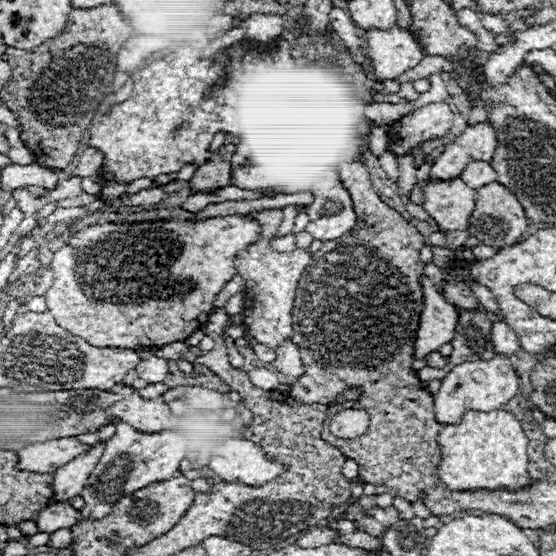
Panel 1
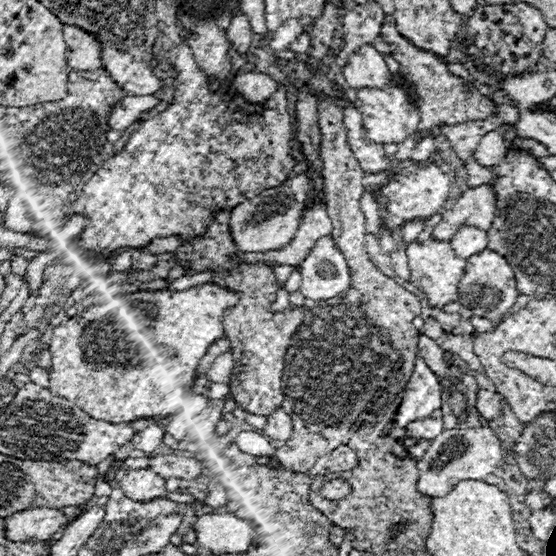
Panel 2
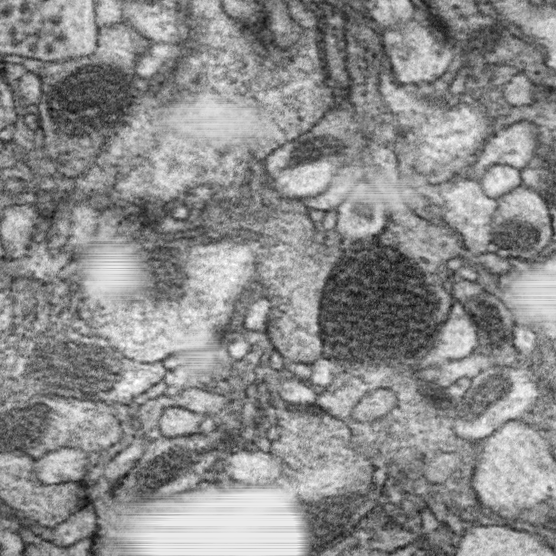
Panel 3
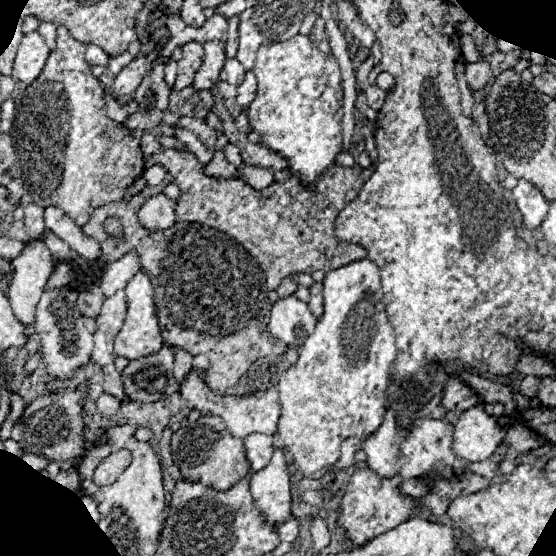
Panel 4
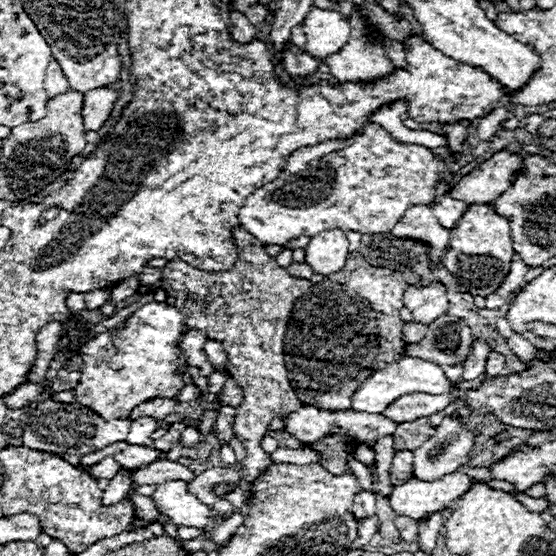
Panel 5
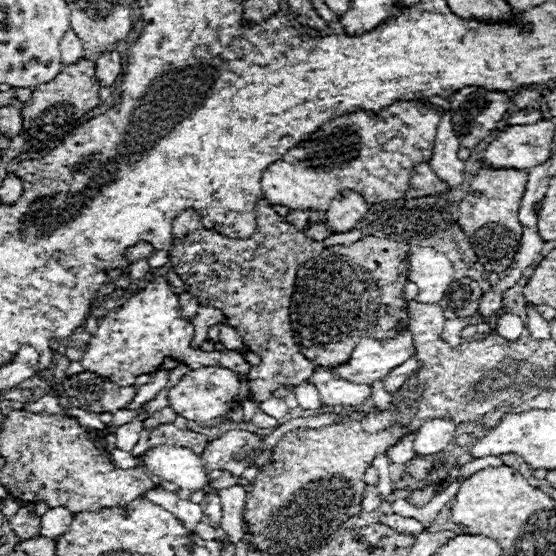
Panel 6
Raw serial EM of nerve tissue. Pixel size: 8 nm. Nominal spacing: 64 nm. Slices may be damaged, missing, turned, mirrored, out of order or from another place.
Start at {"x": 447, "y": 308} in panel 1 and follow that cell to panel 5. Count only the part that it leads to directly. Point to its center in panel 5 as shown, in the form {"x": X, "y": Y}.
{"x": 409, "y": 376}

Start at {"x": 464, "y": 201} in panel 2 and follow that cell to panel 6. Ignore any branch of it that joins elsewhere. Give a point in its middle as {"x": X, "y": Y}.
{"x": 523, "y": 148}

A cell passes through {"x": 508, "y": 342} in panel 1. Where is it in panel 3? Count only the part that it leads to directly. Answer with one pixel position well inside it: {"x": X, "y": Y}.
{"x": 524, "y": 340}

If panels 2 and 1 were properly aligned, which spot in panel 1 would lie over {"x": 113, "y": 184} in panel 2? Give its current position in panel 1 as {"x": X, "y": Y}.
{"x": 119, "y": 123}

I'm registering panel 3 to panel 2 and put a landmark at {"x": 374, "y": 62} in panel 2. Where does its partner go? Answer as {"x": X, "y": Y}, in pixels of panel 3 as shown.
{"x": 402, "y": 5}

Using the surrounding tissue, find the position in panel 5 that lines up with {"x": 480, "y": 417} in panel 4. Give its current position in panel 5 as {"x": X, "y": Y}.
{"x": 310, "y": 42}

